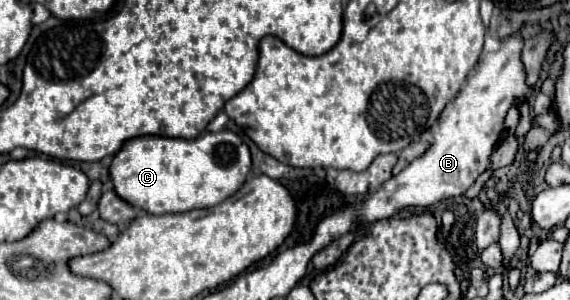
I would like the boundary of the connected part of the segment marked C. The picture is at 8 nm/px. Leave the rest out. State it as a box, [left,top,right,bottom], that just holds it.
[110,130,252,214]

